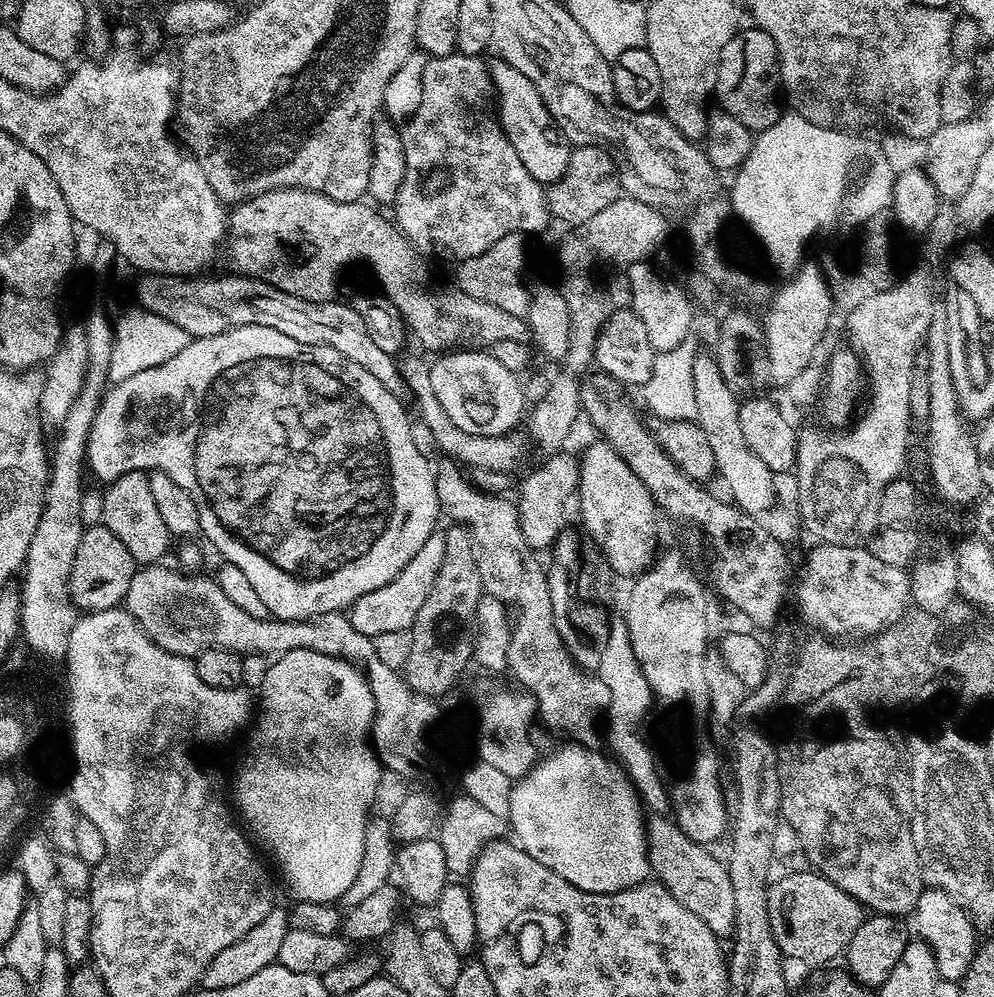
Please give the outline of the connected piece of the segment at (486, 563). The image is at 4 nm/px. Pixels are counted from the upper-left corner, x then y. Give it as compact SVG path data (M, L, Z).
M444 458L441 459L442 462L439 465L435 465L434 471L436 473L436 489L440 495L440 506L445 517L449 516L449 521L463 524L464 527L470 528L472 530L472 541L476 543L476 561L479 563L478 572L482 578L482 586L484 587L485 593L494 598L498 598L504 603L510 605L514 609L514 623L512 625L512 638L510 640L510 650L508 651L508 666L507 671L509 673L513 672L516 675L516 680L521 689L527 695L531 696L533 700L536 701L536 706L538 709L539 719L544 719L544 724L552 732L557 732L560 736L565 736L563 739L568 742L575 742L578 744L583 744L585 748L591 748L593 750L599 749L600 744L600 719L603 716L607 717L609 715L610 709L612 707L612 696L610 694L610 686L606 686L606 682L601 678L599 674L593 674L592 676L588 672L583 672L582 669L576 665L577 657L573 655L570 649L564 645L564 639L558 634L556 629L556 623L554 622L554 610L550 606L550 590L548 589L548 574L545 565L540 564L539 558L541 558L535 551L532 550L530 546L527 545L526 539L523 537L523 532L519 526L519 514L517 512L517 505L513 503L512 500L508 501L504 496L491 496L488 492L483 492L480 488L475 488L470 481L464 477L465 469L461 467L460 464L453 462L451 459Z

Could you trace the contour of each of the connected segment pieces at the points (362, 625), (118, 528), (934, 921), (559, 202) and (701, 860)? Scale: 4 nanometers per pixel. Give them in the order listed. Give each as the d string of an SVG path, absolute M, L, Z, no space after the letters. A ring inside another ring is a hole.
M437 530L422 542L422 550L402 566L402 570L386 586L378 586L378 590L370 590L370 594L362 594L352 604L347 613L348 621L358 630L358 634L374 637L386 634L390 630L409 630L414 618L418 618L418 610L426 602L430 588L434 586L434 578L438 578L438 570L442 570L442 558L446 558L446 538L444 532Z
M144 470L122 474L103 489L102 523L122 541L126 550L130 550L140 566L163 561L168 552L168 543L173 543L174 540L172 533L166 530L166 522L162 522L162 514L158 514L158 506L154 503L150 490L148 472Z
M928 886L918 898L914 919L916 919L916 928L920 931L917 932L919 939L927 941L932 947L941 981L963 981L965 974L970 970L978 947L978 939L976 940L978 929L972 923L968 911L950 894L935 886Z
M584 142L573 147L566 174L546 188L548 211L555 219L557 216L558 219L565 220L568 226L584 224L594 218L594 214L606 210L606 206L620 199L621 177L618 175L618 165L612 161L611 155L613 156L613 153L607 147L596 142Z
M653 815L647 821L646 831L648 833L648 863L651 871L656 872L659 881L668 888L682 906L686 906L710 930L717 938L731 933L736 926L736 906L734 900L734 882L730 882L728 865L723 859L711 856L705 845L691 840L688 835L680 829L675 819L667 815Z

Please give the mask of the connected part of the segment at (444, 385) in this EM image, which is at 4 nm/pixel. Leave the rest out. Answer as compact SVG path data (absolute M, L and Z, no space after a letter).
M454 350L431 363L432 385L438 401L454 424L466 432L502 436L511 433L526 412L524 386L517 373L508 370L490 352Z

